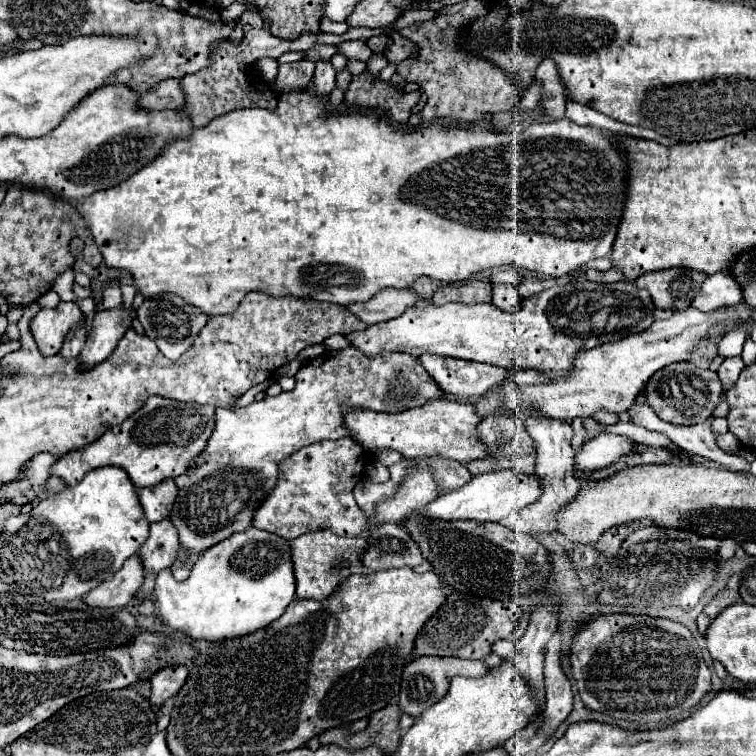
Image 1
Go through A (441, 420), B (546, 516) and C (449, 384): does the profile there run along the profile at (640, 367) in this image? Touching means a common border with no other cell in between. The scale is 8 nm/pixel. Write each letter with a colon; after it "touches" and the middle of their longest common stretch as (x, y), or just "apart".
A: touches (472, 406)
B: touches (547, 418)
C: touches (503, 378)

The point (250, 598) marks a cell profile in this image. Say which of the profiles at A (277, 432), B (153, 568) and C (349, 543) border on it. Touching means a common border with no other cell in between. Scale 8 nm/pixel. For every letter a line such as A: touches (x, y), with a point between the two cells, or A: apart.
A: touches (222, 540)
B: touches (155, 580)
C: touches (292, 568)

